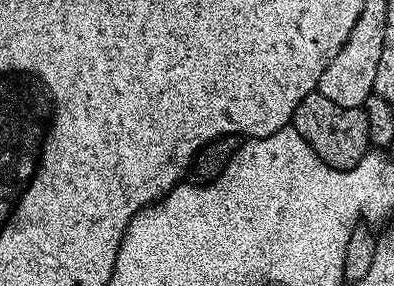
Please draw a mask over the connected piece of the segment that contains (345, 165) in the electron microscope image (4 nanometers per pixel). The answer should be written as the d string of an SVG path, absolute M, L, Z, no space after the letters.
M318 89L311 91L297 105L293 113L290 126L305 137L305 141L331 167L336 167L342 171L347 171L351 167L356 167L363 160L369 148L371 147L371 138L369 137L369 117L365 117L362 107L342 107L334 101L329 101Z

